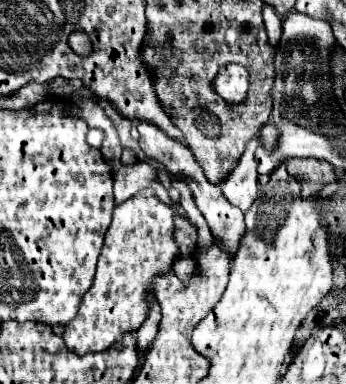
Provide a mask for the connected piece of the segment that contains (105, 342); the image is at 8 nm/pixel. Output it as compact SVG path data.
M142 190L118 204L98 258L94 284L84 294L76 318L64 326L62 338L68 350L76 354L100 352L120 340L124 332L138 330L148 316L144 292L152 292L152 278L158 272L172 268L174 254L178 254L178 246L172 238L172 210L152 190Z

